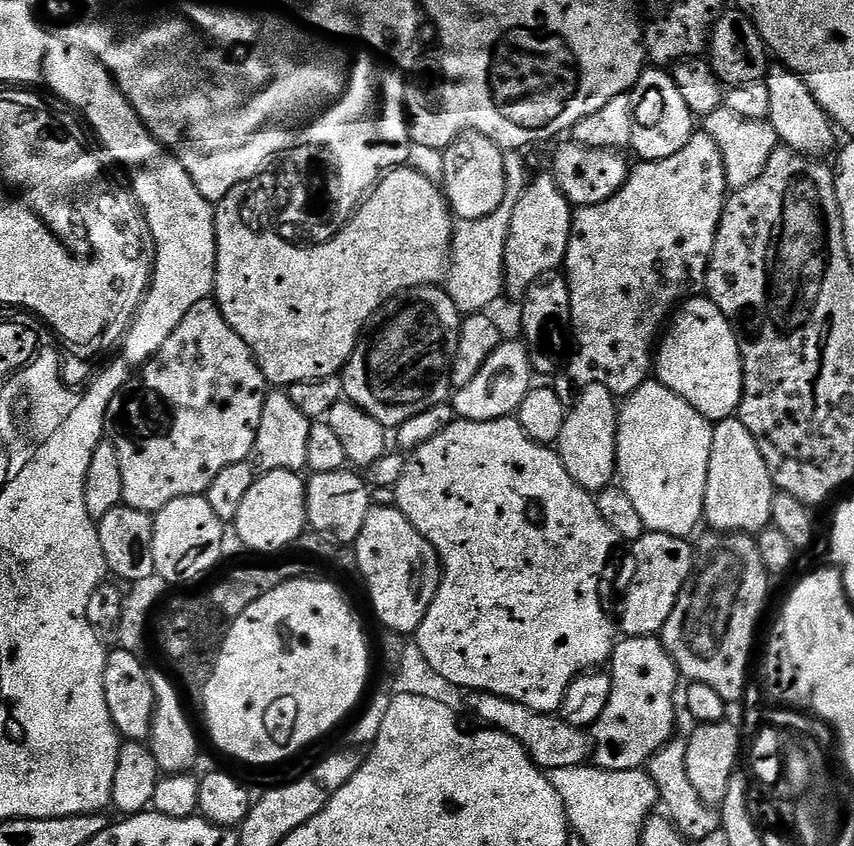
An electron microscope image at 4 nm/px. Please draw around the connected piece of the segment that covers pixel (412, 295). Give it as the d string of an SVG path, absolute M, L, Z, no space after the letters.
M440 286L410 288L397 296L391 296L364 323L360 339L356 341L348 363L342 369L344 396L366 410L370 418L388 430L395 430L402 422L406 422L406 418L414 418L414 414L430 410L430 406L445 403L452 388L452 359L456 356L461 319L462 313L454 306L447 291Z

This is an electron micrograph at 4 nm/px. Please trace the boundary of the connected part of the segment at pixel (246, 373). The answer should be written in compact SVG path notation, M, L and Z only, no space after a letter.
M215 299L190 306L174 334L166 338L155 356L108 403L104 430L106 440L117 454L123 503L134 510L155 514L183 496L204 496L210 482L214 482L226 466L243 464L253 455L264 397L269 391L270 385L252 357L252 351L228 325Z

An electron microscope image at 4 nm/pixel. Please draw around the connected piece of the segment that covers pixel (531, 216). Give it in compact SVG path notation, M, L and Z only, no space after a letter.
M550 174L529 179L510 218L504 255L504 290L510 297L523 298L541 280L559 273L570 242L574 208Z

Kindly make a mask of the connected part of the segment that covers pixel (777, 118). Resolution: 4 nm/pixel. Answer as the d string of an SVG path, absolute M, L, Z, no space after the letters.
M772 66L769 67L766 83L772 95L770 123L778 134L780 144L786 148L793 148L795 152L801 152L804 156L828 158L832 147L833 152L837 147L837 129L828 111L816 101L814 94L810 94L804 79L783 66Z

